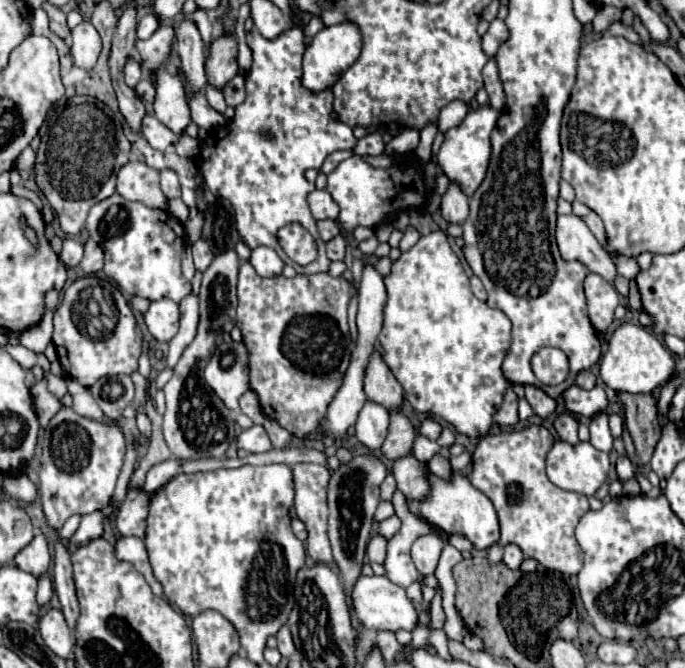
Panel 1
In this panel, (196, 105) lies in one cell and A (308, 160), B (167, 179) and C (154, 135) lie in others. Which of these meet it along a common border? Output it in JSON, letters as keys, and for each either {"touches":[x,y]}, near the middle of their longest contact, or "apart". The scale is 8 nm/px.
{"A":{"touches":[218,128]},"B":"apart","C":"apart"}

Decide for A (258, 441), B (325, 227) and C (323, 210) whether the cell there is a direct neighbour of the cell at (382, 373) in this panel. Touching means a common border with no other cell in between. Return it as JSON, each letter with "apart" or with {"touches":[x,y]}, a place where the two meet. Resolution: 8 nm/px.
{"A":"apart","B":"apart","C":"apart"}

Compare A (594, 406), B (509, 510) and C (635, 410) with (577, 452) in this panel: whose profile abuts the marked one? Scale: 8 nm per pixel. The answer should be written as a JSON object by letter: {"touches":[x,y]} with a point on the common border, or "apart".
{"A":"apart","B":{"touches":[552,481]},"C":"apart"}

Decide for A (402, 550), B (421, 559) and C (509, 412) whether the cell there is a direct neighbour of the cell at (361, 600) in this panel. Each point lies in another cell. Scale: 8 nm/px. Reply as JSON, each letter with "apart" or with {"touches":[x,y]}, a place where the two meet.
{"A":{"touches":[394,583]},"B":"apart","C":"apart"}

